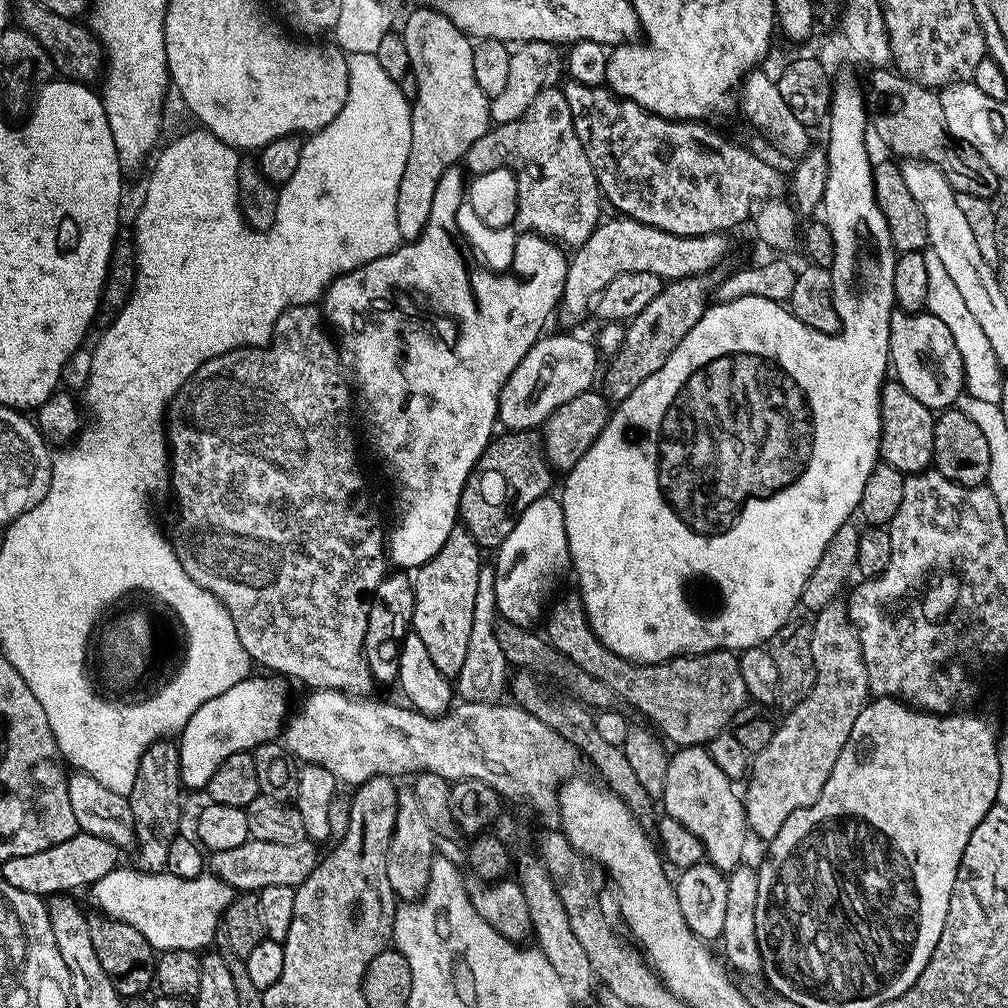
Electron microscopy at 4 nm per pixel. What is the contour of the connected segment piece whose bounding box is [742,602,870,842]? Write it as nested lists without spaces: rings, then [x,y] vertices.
[[[835,602],[815,613],[812,620],[812,641],[810,650],[814,654],[816,677],[810,694],[802,702],[798,702],[787,713],[783,721],[779,721],[774,738],[766,750],[755,753],[750,760],[750,771],[746,777],[748,793],[743,793],[744,813],[753,837],[761,836],[764,842],[770,842],[782,830],[782,822],[794,814],[794,810],[802,810],[813,804],[822,794],[822,786],[830,778],[830,770],[834,770],[834,762],[838,762],[838,754],[842,754],[842,746],[850,738],[850,730],[854,726],[854,718],[864,709],[870,699],[868,691],[868,671],[862,654],[860,639],[856,628],[848,616],[848,606],[844,602]]]

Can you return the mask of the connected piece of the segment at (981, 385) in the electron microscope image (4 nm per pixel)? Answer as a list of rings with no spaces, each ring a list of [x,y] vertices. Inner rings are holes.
[[[928,250],[924,252],[924,257],[926,258],[926,274],[930,277],[927,311],[942,318],[942,323],[949,328],[950,334],[954,334],[954,346],[958,346],[958,354],[962,354],[964,392],[982,402],[999,404],[1006,376],[1000,371],[1000,363],[998,358],[994,358],[994,350],[990,347],[990,341],[986,339],[986,333],[982,331],[982,326],[978,326],[974,314],[970,314],[966,302],[962,302],[962,294],[958,294],[958,286],[954,286],[950,274],[946,274],[946,266],[942,266],[938,254]]]

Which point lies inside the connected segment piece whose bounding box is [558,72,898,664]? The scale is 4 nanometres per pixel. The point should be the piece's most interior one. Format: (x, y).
(738, 461)

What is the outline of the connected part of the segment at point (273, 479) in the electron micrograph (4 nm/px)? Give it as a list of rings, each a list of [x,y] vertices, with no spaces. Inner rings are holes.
[[[296,304],[278,318],[272,331],[272,339],[266,346],[239,348],[210,358],[195,369],[191,373],[192,377],[177,390],[176,397],[168,408],[168,424],[166,423],[166,444],[170,449],[170,488],[172,484],[176,508],[180,511],[180,517],[176,520],[174,547],[186,574],[190,574],[190,578],[198,582],[198,586],[214,594],[214,598],[218,598],[222,606],[226,606],[234,622],[234,630],[238,630],[238,642],[242,642],[246,654],[259,667],[261,664],[262,667],[269,668],[269,673],[279,674],[284,678],[293,676],[294,679],[309,684],[307,687],[312,690],[333,688],[348,696],[364,698],[374,688],[372,671],[364,657],[364,639],[368,603],[372,601],[374,590],[378,590],[378,582],[382,582],[386,575],[386,524],[384,528],[371,498],[368,497],[364,472],[356,461],[356,436],[352,433],[354,392],[350,387],[337,341],[331,335],[328,337],[323,327],[325,328],[322,312],[316,304]]]

